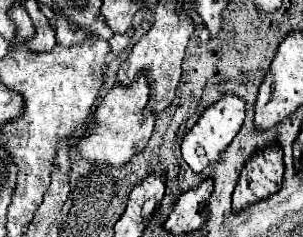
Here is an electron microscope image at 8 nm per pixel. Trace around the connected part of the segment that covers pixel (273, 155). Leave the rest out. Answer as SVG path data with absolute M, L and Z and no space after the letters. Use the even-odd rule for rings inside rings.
M268 147L252 155L240 173L238 185L232 195L232 211L238 213L270 195L278 193L282 187L284 161L280 147Z

